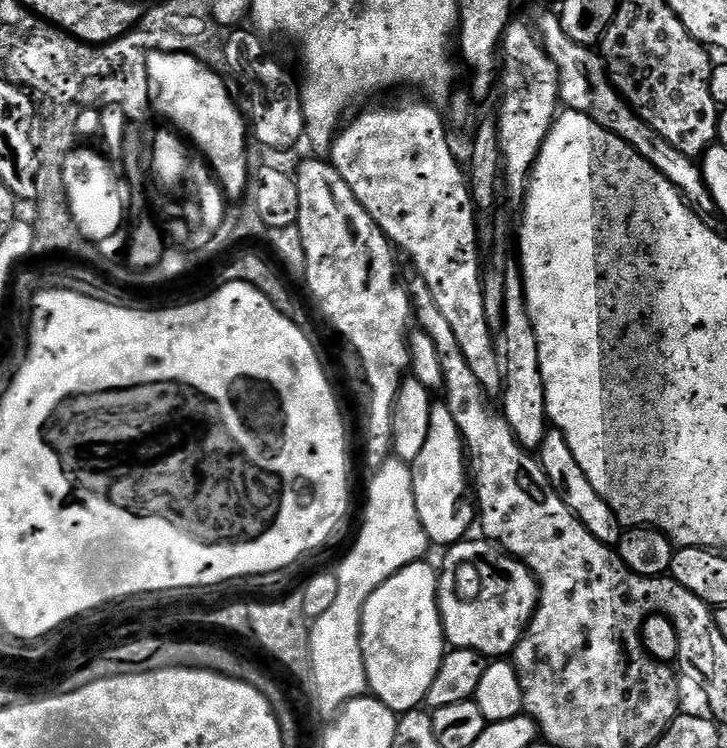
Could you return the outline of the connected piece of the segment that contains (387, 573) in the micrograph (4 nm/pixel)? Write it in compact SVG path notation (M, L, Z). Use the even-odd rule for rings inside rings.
M388 458L375 471L376 477L368 484L368 505L364 508L364 525L356 536L356 545L345 554L340 569L334 572L338 578L338 594L326 614L311 621L308 634L312 655L310 680L316 683L321 710L329 714L339 712L351 700L369 691L360 627L370 594L398 570L423 561L430 549L428 535L414 506L414 482L409 461Z

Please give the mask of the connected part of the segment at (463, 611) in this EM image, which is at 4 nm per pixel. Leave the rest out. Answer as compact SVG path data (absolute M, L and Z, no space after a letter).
M465 538L451 545L444 556L444 569L438 572L438 606L444 639L452 648L474 650L489 658L508 658L524 636L540 589L521 560L509 556L495 544L483 539Z

